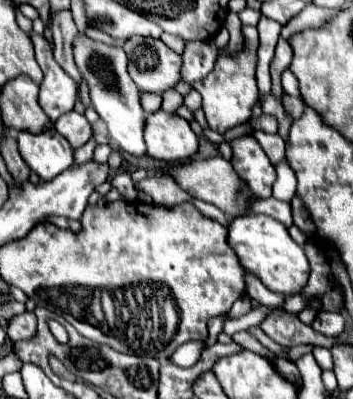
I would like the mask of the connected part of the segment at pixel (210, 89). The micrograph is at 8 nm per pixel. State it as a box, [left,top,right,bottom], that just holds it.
[194,26,258,130]

